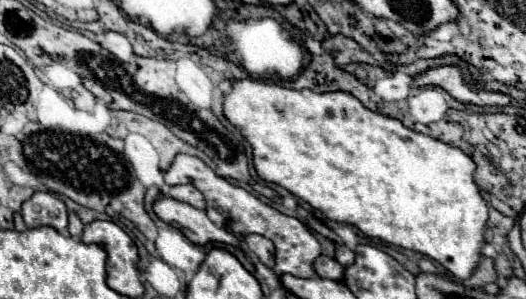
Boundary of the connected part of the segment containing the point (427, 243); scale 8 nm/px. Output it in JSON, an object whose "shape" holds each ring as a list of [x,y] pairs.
{"shape":[[[250,77],[232,81],[230,93],[224,95],[224,117],[252,145],[252,161],[254,161],[254,169],[256,169],[260,179],[288,189],[292,195],[310,203],[314,209],[322,211],[332,221],[354,225],[372,239],[382,239],[386,243],[428,255],[430,259],[438,261],[442,267],[446,267],[458,279],[466,279],[466,277],[472,275],[476,263],[480,261],[480,247],[484,243],[484,225],[486,225],[486,219],[488,219],[488,207],[486,207],[486,203],[484,203],[484,199],[482,199],[482,195],[480,195],[474,179],[472,179],[476,165],[458,147],[452,147],[448,143],[432,139],[424,133],[412,131],[402,121],[398,121],[394,117],[388,117],[388,115],[382,115],[382,113],[376,113],[376,111],[366,111],[366,107],[362,107],[362,103],[358,99],[354,99],[354,95],[346,95],[344,91],[334,91],[334,93],[314,93],[314,91],[306,91],[306,89],[298,91],[298,89],[286,89],[286,87],[280,87],[280,85],[264,83],[264,81],[250,79]]]}

